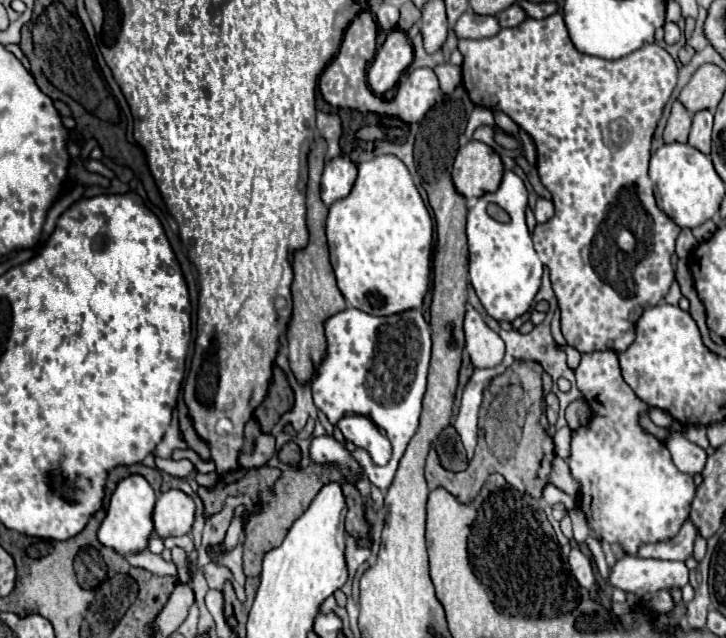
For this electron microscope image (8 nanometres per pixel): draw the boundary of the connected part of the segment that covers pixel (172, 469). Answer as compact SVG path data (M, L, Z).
M158 457L158 459L156 459L156 467L158 467L160 471L168 473L168 475L174 475L174 477L188 477L188 475L192 475L192 471L194 471L194 465L192 465L190 461L186 461L186 459L182 459L182 461L172 461L172 459L162 459L162 457Z

